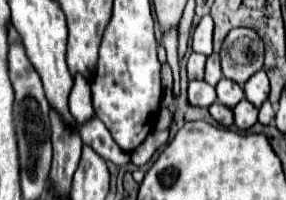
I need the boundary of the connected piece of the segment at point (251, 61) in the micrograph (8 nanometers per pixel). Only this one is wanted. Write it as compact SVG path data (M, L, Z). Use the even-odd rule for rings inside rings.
M231 29L221 47L223 75L243 85L255 71L263 69L263 41L251 29Z

